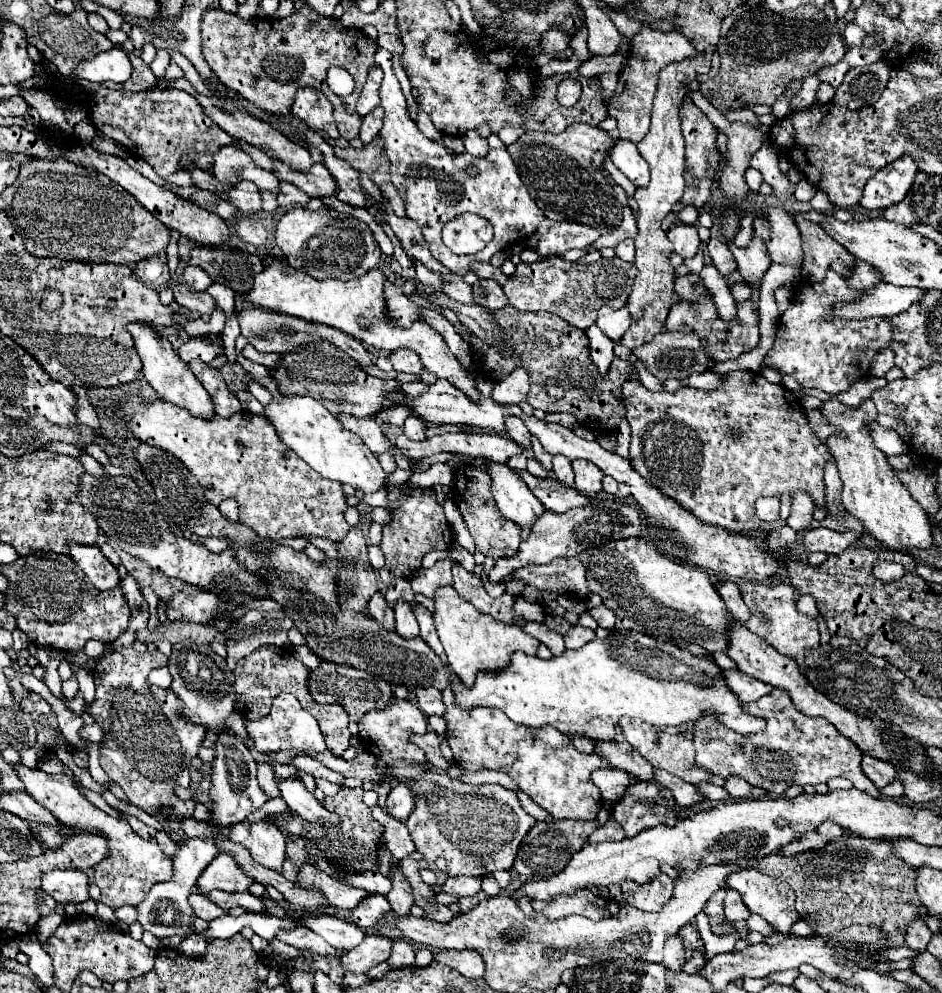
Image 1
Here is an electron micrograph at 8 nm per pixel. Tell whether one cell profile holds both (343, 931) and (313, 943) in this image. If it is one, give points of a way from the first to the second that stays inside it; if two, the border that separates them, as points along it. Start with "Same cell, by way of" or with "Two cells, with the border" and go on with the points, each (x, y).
Two cells, with the border (295, 922), (300, 922), (313, 932), (316, 932), (323, 940), (333, 945), (333, 948), (341, 951), (342, 955)

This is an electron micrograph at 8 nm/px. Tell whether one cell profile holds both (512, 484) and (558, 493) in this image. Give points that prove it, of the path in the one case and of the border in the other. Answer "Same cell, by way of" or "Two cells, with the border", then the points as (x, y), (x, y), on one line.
Two cells, with the border (518, 471), (518, 475), (525, 481), (529, 490), (545, 506), (546, 510)

